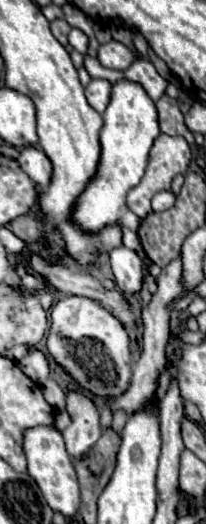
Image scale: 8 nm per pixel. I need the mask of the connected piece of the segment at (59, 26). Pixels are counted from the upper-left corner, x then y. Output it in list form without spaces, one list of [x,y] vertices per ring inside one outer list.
[[[56,19],[56,21],[52,21],[50,27],[52,27],[52,35],[54,35],[54,37],[56,37],[68,51],[72,51],[70,43],[68,43],[68,33],[70,33],[72,27],[70,27],[64,19]]]

